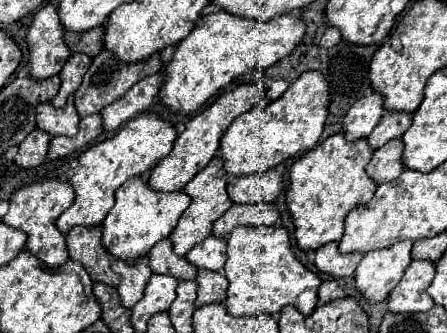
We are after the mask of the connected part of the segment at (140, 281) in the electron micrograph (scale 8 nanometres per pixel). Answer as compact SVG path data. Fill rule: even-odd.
M141 258L135 264L115 260L115 264L111 268L121 276L121 284L117 286L117 294L121 296L121 304L125 308L133 308L133 304L137 304L139 298L143 298L145 286L151 278L147 258Z

